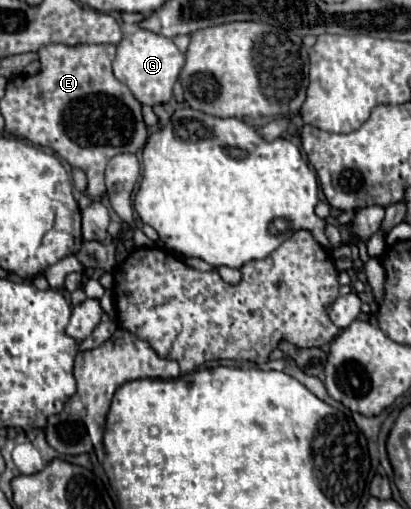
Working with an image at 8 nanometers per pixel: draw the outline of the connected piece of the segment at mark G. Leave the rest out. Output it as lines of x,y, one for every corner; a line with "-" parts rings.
138,28
136,32
126,34
118,44
114,60
114,76
130,88
130,92
136,96
140,104
156,106
172,100
172,88
182,66
184,54
176,48
176,44
170,38

